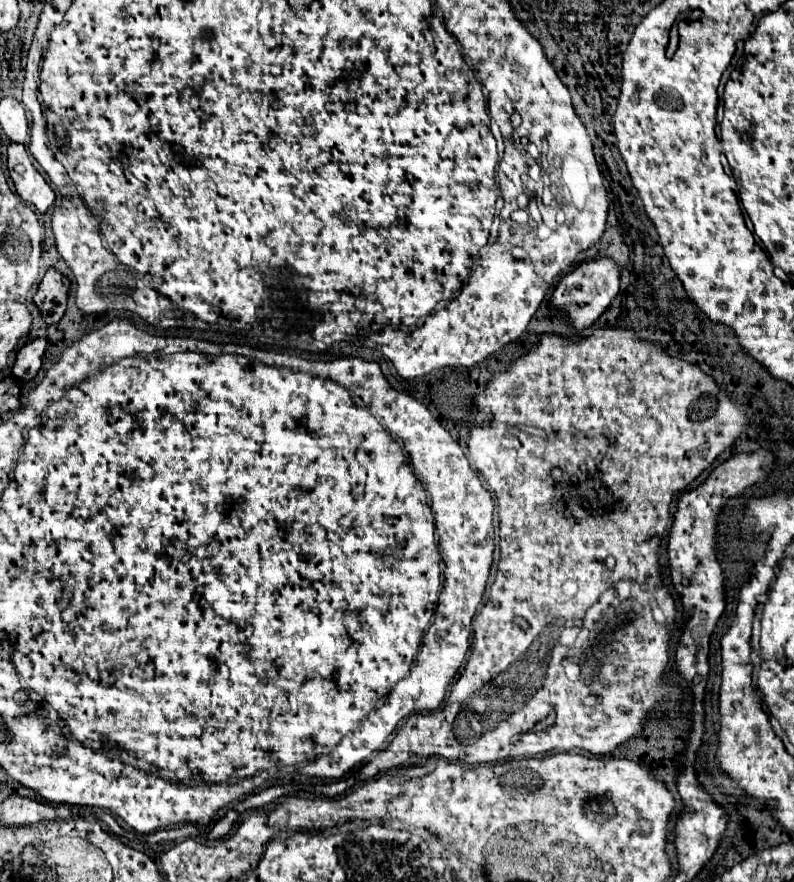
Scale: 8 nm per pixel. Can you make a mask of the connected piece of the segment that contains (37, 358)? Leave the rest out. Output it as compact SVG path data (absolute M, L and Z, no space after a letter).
M44 337L32 339L30 343L26 343L20 351L18 351L18 359L12 367L12 375L20 381L30 381L36 377L36 373L42 367L42 359L46 353L48 341Z

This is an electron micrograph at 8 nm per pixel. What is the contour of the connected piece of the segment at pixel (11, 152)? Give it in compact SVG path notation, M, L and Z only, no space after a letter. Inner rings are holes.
M22 143L8 145L8 169L18 195L44 215L54 205L54 191L34 169L32 159Z

